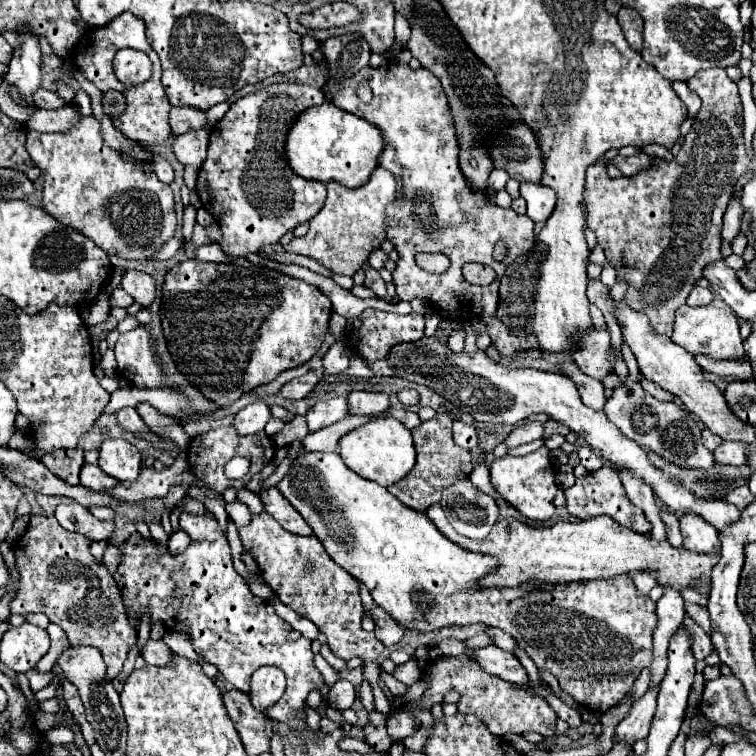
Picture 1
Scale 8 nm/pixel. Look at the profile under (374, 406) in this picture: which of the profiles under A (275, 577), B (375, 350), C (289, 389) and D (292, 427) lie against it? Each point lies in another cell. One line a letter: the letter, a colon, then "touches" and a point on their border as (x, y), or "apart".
A: apart
B: apart
C: apart
D: apart

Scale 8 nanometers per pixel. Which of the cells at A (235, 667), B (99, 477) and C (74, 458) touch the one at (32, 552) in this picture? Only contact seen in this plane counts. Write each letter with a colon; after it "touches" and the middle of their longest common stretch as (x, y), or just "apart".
A: touches (124, 611)
B: apart
C: apart

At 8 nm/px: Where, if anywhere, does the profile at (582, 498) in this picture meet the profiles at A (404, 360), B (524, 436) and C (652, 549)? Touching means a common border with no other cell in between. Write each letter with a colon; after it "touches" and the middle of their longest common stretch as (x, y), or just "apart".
A: touches (611, 465)
B: apart
C: touches (615, 521)

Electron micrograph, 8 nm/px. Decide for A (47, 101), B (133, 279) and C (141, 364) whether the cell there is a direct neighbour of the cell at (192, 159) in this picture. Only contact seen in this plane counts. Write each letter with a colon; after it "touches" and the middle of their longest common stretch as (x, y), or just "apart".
A: apart
B: apart
C: apart

